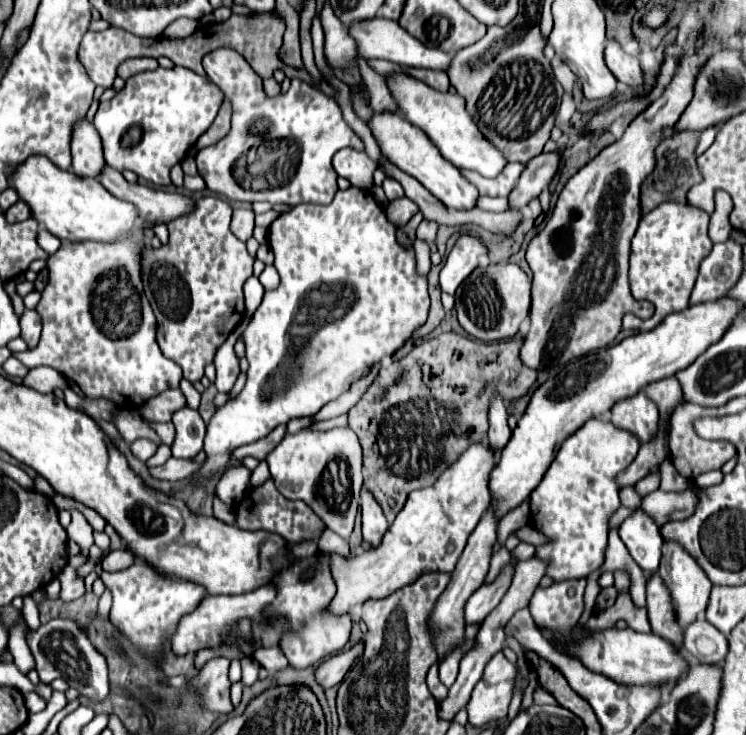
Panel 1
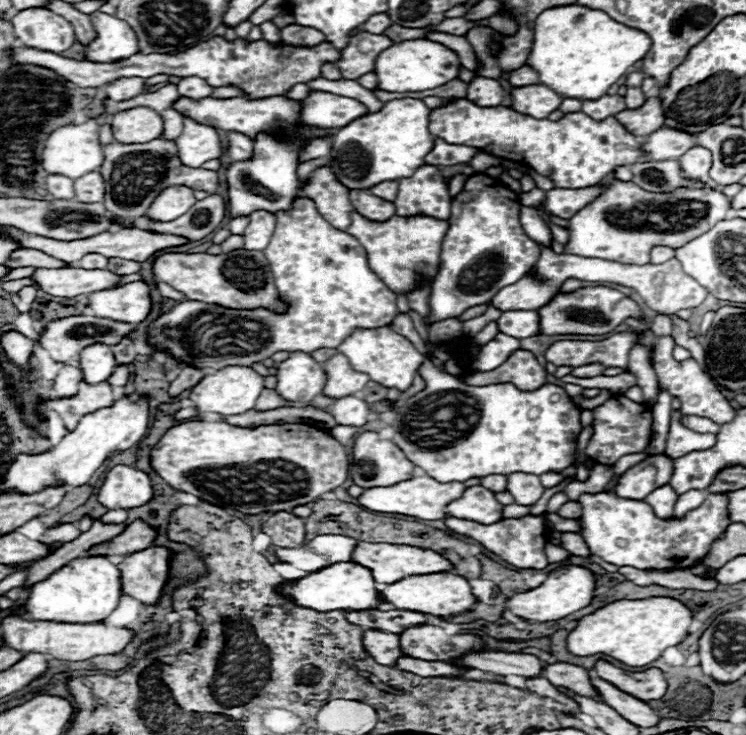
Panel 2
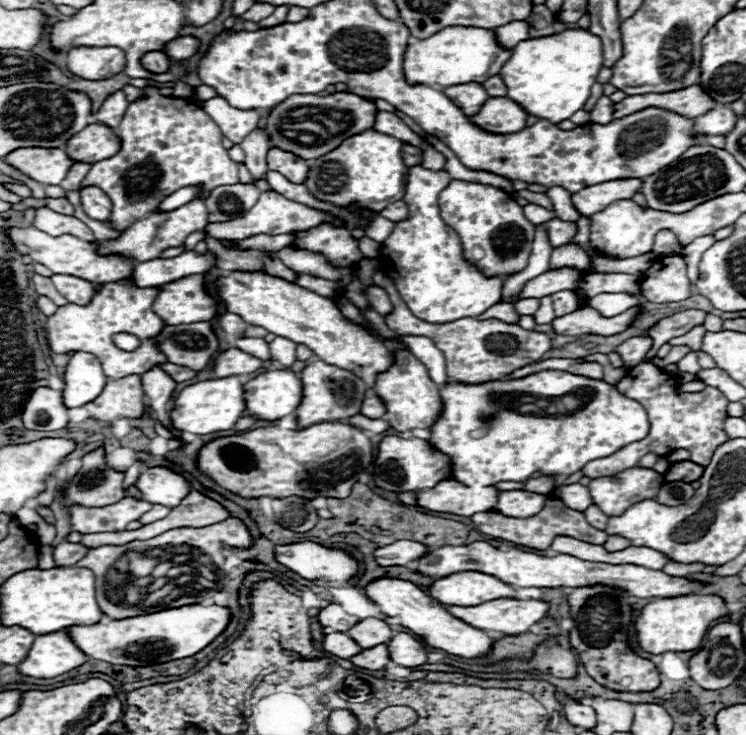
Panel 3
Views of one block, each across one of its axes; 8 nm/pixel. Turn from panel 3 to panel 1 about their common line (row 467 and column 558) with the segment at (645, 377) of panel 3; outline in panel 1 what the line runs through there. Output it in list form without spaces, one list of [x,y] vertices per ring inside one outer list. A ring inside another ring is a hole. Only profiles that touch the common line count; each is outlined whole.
[[[587,579],[568,580],[561,583],[554,583],[548,588],[538,588],[528,604],[532,618],[537,626],[549,628],[556,631],[556,634],[568,632],[576,626],[580,616],[584,614],[584,592],[587,586]]]

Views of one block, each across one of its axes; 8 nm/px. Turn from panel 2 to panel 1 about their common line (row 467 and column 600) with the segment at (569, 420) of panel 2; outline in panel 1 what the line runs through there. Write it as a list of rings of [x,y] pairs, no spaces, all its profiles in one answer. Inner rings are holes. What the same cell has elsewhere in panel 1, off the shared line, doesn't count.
[[[590,418],[564,440],[542,482],[530,494],[530,522],[548,538],[546,544],[536,546],[536,558],[548,564],[546,576],[554,582],[586,578],[604,564],[610,518],[622,506],[616,476],[632,464],[638,448],[640,442],[632,432]]]

